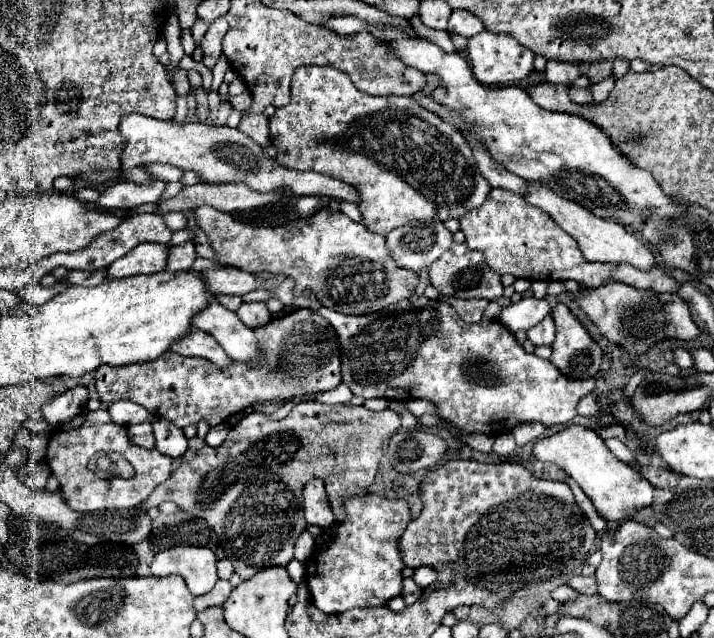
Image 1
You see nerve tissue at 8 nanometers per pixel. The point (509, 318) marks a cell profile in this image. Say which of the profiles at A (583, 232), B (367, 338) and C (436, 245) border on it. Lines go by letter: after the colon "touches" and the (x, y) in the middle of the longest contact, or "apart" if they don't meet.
A: apart
B: touches (505, 327)
C: apart

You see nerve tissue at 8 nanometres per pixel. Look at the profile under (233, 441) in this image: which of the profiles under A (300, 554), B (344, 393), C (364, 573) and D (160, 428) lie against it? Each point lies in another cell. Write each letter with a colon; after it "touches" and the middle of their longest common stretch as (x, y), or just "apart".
A: touches (296, 541)
B: touches (333, 403)
C: touches (345, 505)
D: touches (186, 448)

